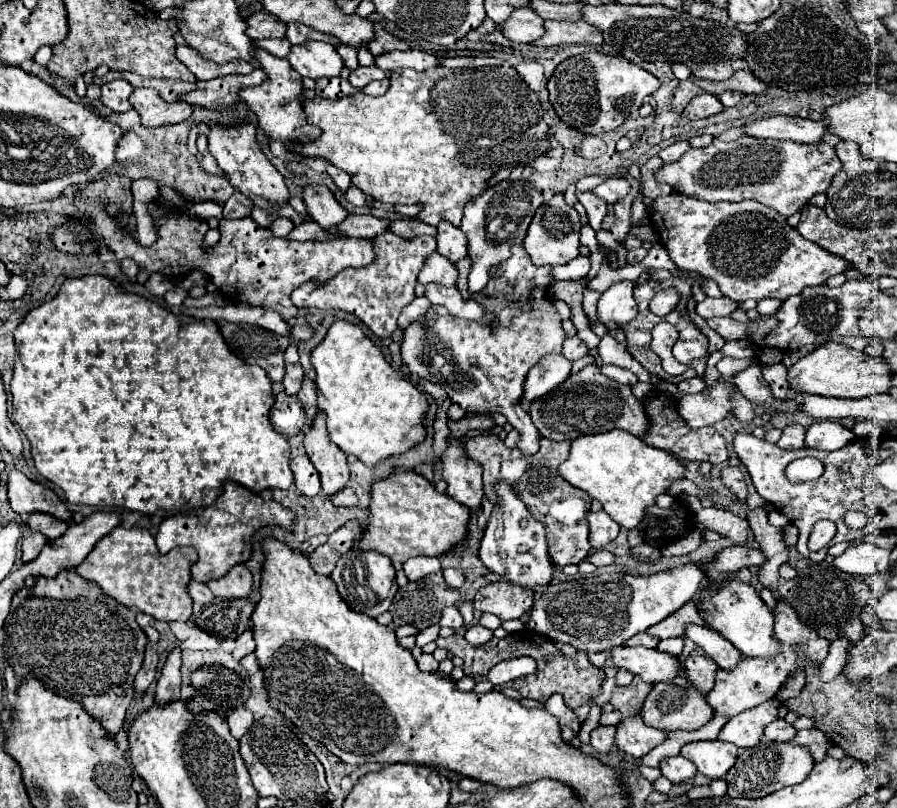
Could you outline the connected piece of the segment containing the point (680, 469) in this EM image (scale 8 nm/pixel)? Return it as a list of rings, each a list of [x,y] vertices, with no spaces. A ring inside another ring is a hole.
[[[622,429],[582,435],[570,443],[570,455],[558,465],[558,473],[572,487],[586,491],[600,501],[604,511],[622,527],[634,529],[644,519],[646,507],[654,505],[656,495],[668,491],[670,483],[684,479],[684,465],[668,451],[646,445],[640,437]]]

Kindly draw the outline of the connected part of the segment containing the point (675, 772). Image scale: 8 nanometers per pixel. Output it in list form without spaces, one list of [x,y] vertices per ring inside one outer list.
[[[676,755],[676,757],[666,757],[662,763],[660,763],[660,769],[662,769],[662,775],[666,779],[670,779],[672,783],[682,783],[682,781],[688,781],[696,775],[696,767],[694,763],[690,763],[688,759],[684,759],[682,755]]]

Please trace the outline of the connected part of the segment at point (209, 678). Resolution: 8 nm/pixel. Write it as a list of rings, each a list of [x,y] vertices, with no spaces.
[[[202,665],[190,675],[190,685],[194,687],[188,699],[188,711],[192,715],[214,711],[224,719],[232,709],[246,703],[252,695],[244,679],[226,669],[224,665]]]

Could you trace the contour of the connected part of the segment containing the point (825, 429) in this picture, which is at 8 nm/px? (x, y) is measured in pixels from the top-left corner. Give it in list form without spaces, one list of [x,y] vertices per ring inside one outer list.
[[[818,421],[806,429],[806,447],[810,449],[836,451],[854,439],[856,435],[838,421]]]

